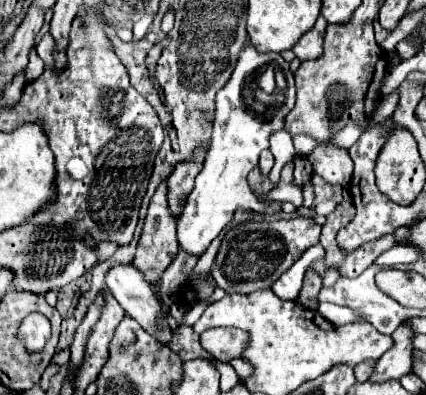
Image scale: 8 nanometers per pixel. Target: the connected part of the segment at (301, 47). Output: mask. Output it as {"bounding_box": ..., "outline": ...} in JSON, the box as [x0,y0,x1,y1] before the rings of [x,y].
{"bounding_box":[292,16,328,60],"outline":[[[320,16],[316,20],[314,28],[310,28],[304,36],[300,36],[300,40],[292,48],[300,60],[312,60],[322,54],[322,40],[324,40],[322,36],[326,32],[326,26],[328,26],[328,22],[324,20],[324,16]]]}

